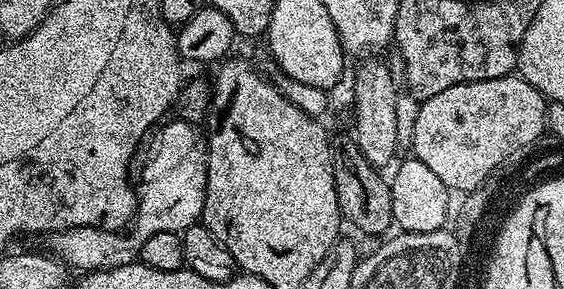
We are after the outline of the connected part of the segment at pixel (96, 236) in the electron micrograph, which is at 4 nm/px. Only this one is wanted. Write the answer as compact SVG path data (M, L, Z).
M164 122L158 128L160 131L155 139L155 160L151 163L151 171L143 175L147 182L147 199L138 200L130 230L124 233L103 231L99 227L78 227L52 231L46 236L45 243L51 246L49 251L54 258L68 268L76 267L79 273L117 269L121 265L136 262L141 245L145 245L153 233L182 233L202 220L207 184L207 139L198 131L200 128L196 124L174 122Z

